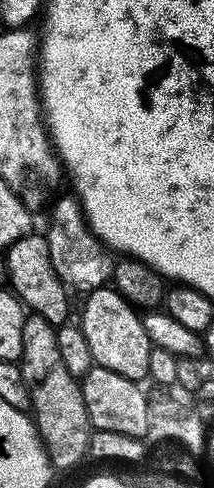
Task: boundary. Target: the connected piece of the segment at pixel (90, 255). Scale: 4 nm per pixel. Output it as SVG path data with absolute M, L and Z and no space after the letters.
M69 195L60 198L54 201L50 209L51 222L45 232L56 274L67 286L81 286L83 290L106 285L112 279L114 257L88 226L84 210L76 197Z

